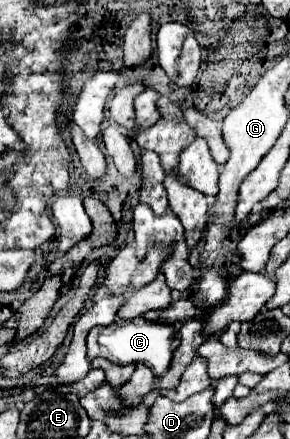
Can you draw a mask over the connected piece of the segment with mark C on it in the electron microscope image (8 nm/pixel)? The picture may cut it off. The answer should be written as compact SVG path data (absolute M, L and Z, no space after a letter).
M139 316L133 320L117 320L103 328L101 326L93 328L87 336L87 352L89 352L89 358L101 356L119 366L145 364L153 370L155 376L163 376L163 372L167 372L167 368L171 366L175 338L177 338L177 326L149 322L143 316Z

